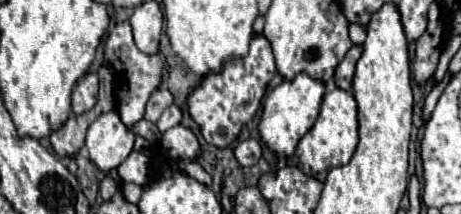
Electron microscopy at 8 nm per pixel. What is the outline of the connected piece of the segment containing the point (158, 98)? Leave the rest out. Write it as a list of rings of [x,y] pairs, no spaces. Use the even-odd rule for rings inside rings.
[[[158,89],[158,91],[154,91],[152,97],[150,97],[150,101],[148,101],[148,105],[146,105],[144,119],[156,123],[156,121],[160,119],[160,115],[164,113],[164,109],[166,109],[168,105],[172,105],[172,103],[174,103],[174,97],[172,97],[172,93],[170,93],[168,89]]]

